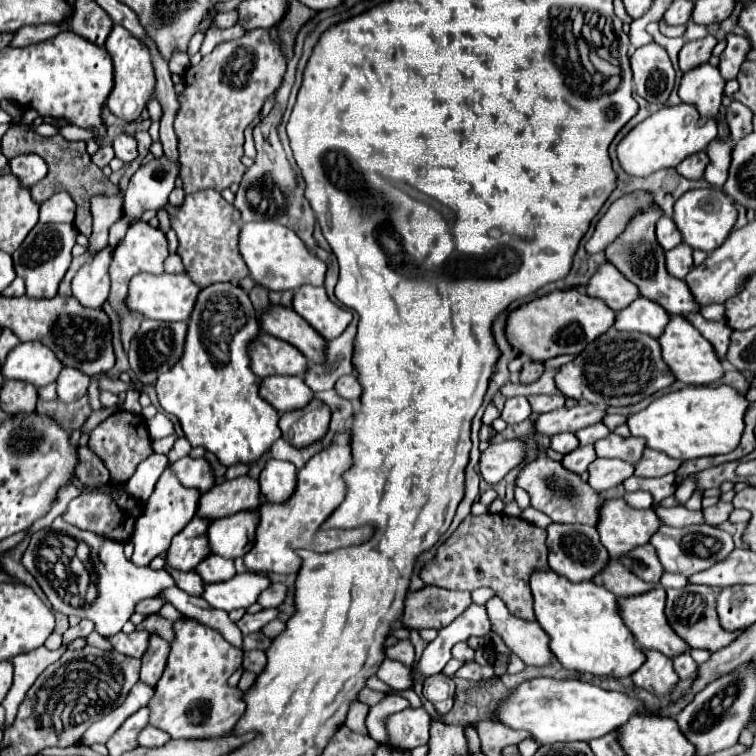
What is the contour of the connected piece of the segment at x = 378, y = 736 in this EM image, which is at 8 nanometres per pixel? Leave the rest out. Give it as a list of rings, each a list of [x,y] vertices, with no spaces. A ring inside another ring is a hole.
[[[386,696],[384,700],[380,700],[378,704],[370,706],[368,716],[366,716],[366,730],[368,736],[378,742],[378,744],[386,744],[388,740],[388,732],[386,732],[386,720],[394,714],[400,712],[404,708],[408,708],[408,700],[402,696]]]

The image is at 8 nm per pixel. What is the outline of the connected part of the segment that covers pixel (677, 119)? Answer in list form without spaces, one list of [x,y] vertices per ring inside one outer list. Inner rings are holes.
[[[682,102],[678,106],[664,106],[628,132],[628,136],[618,144],[618,160],[632,176],[648,176],[662,168],[676,168],[684,178],[700,180],[708,164],[708,154],[704,150],[718,136],[716,124],[716,120],[700,122],[700,112],[690,104]]]

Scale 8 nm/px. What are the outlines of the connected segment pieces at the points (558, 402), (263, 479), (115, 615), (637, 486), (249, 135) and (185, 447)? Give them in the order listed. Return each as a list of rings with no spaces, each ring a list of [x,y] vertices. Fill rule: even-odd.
[[[530,396],[530,406],[532,406],[532,412],[550,412],[550,410],[556,410],[556,408],[562,408],[564,406],[564,396]]]
[[[268,460],[260,474],[260,488],[266,502],[286,502],[294,494],[298,470],[284,460]]]
[[[56,518],[48,532],[38,532],[38,534],[34,534],[34,536],[30,538],[30,544],[28,544],[28,550],[26,550],[24,558],[22,558],[22,564],[24,564],[26,570],[40,582],[40,586],[42,586],[42,590],[44,590],[44,594],[46,594],[46,598],[50,600],[50,604],[52,604],[54,610],[58,610],[58,612],[62,612],[62,614],[76,614],[76,616],[80,616],[80,618],[92,620],[92,622],[94,622],[94,630],[96,630],[102,638],[110,638],[110,636],[118,634],[118,632],[122,630],[122,626],[124,626],[124,624],[130,620],[130,616],[134,614],[134,608],[136,608],[136,604],[138,604],[140,600],[144,600],[144,598],[156,598],[162,590],[174,586],[174,580],[172,580],[172,576],[170,576],[166,570],[152,570],[150,566],[140,568],[140,566],[134,566],[134,562],[126,560],[120,542],[106,540],[106,538],[96,536],[96,534],[92,534],[92,532],[78,530],[76,526],[66,524],[62,518]],[[48,534],[66,534],[66,536],[70,536],[70,538],[74,538],[74,540],[82,540],[82,542],[86,542],[86,544],[90,546],[90,560],[92,560],[94,570],[96,570],[96,574],[98,574],[98,582],[96,582],[98,596],[96,596],[96,600],[94,600],[90,606],[82,606],[82,608],[78,606],[78,608],[74,608],[74,606],[66,604],[64,600],[60,600],[60,596],[56,594],[56,590],[52,588],[52,584],[48,582],[48,578],[42,576],[42,574],[38,574],[38,568],[36,568],[36,550],[38,550],[38,546],[46,540]]]
[[[666,474],[666,476],[660,476],[660,478],[630,476],[630,480],[624,482],[624,488],[626,488],[626,492],[634,492],[634,490],[650,492],[652,498],[654,498],[652,508],[658,508],[664,498],[668,498],[676,492],[676,482],[674,482],[674,474]]]
[[[256,117],[245,130],[245,144],[244,144],[244,154],[250,158],[255,158],[256,149],[253,140],[253,130],[254,126],[257,126],[261,122],[259,117]]]
[[[178,438],[178,440],[174,442],[174,446],[172,446],[170,454],[168,454],[168,460],[170,460],[170,462],[176,462],[176,460],[180,460],[180,458],[188,456],[190,448],[192,448],[192,446],[190,446],[190,442],[188,442],[186,438]]]

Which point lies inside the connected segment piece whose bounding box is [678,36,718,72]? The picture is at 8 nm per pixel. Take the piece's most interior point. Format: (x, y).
(692, 54)

